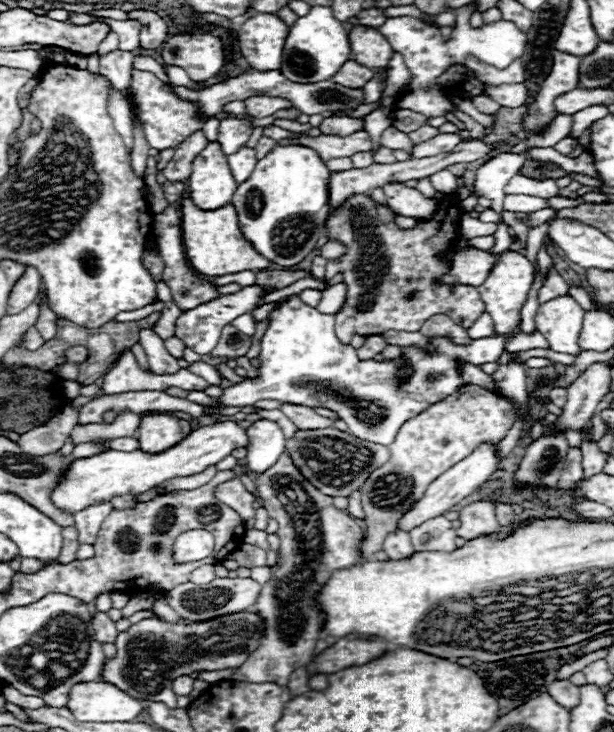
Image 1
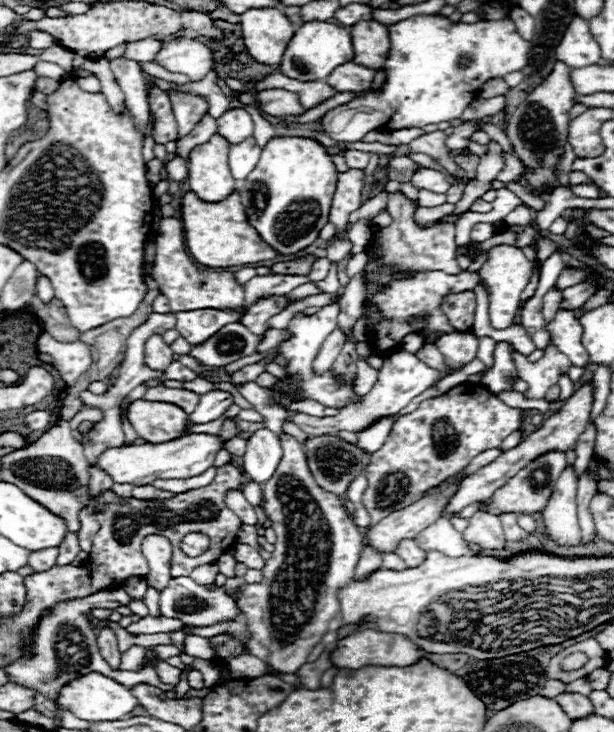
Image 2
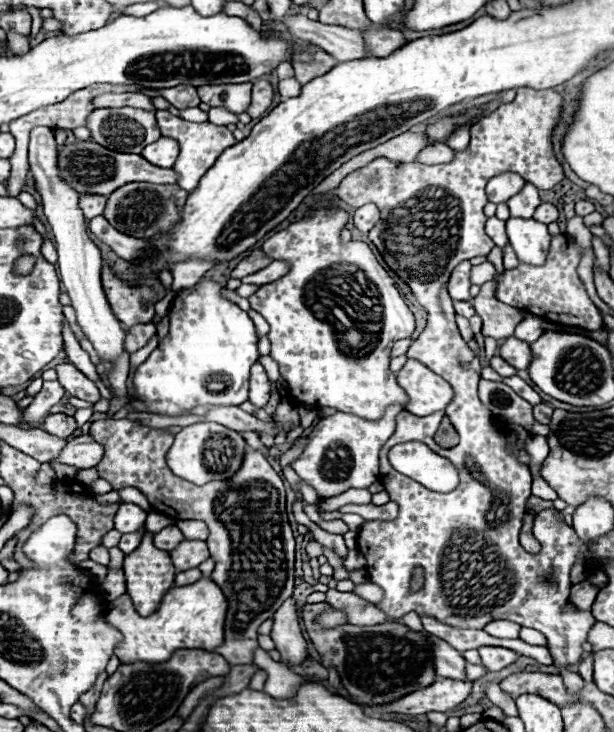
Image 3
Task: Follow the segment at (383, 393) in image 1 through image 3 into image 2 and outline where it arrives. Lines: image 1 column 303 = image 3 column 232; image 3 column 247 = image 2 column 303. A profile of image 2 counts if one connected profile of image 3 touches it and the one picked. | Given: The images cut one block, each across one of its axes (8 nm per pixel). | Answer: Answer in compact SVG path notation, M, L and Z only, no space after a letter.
M330 304L330 306L326 306L320 312L310 314L310 316L302 314L302 312L294 314L294 318L290 320L290 324L286 326L286 332L290 334L290 338L284 340L284 342L280 342L274 348L274 352L288 362L284 366L286 376L278 378L276 384L270 390L282 390L286 398L296 398L296 392L298 392L300 400L314 400L314 402L320 402L324 406L338 408L338 410L342 410L342 408L346 408L350 404L356 404L362 398L362 396L356 394L354 384L346 384L346 382L336 380L332 368L326 370L324 374L316 374L314 368L312 368L314 360L316 360L316 356L318 356L318 352L320 352L320 348L324 344L324 340L336 328L336 316L338 316L338 312L340 312L340 306L338 304Z

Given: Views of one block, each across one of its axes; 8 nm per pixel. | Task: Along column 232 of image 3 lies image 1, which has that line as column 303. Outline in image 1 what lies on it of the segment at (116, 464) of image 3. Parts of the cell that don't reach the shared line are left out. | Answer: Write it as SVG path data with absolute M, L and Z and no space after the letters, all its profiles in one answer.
M284 452L276 466L272 470L266 470L264 474L256 476L256 490L258 496L264 500L264 508L268 510L270 518L274 518L280 528L278 528L278 538L280 538L280 550L278 550L278 562L272 566L272 578L262 586L258 600L254 602L254 610L264 618L264 634L260 638L260 646L256 652L236 670L236 674L230 680L238 682L274 682L280 686L286 686L290 680L290 674L308 664L314 656L314 646L320 640L326 616L324 612L316 606L316 596L318 592L326 586L334 570L342 568L352 568L360 562L360 542L364 538L362 528L356 524L356 518L352 518L348 512L338 510L332 502L330 496L322 494L316 490L304 476L302 472L294 466L290 456Z

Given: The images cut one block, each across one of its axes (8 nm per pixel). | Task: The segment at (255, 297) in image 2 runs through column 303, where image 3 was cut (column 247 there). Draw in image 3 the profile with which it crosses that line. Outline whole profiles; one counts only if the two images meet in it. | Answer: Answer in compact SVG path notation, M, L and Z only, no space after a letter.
M272 262L272 264L268 264L266 268L250 274L250 276L244 276L244 278L242 278L242 284L264 286L264 284L270 284L270 282L282 278L286 272L288 272L288 264L286 264L286 262Z

